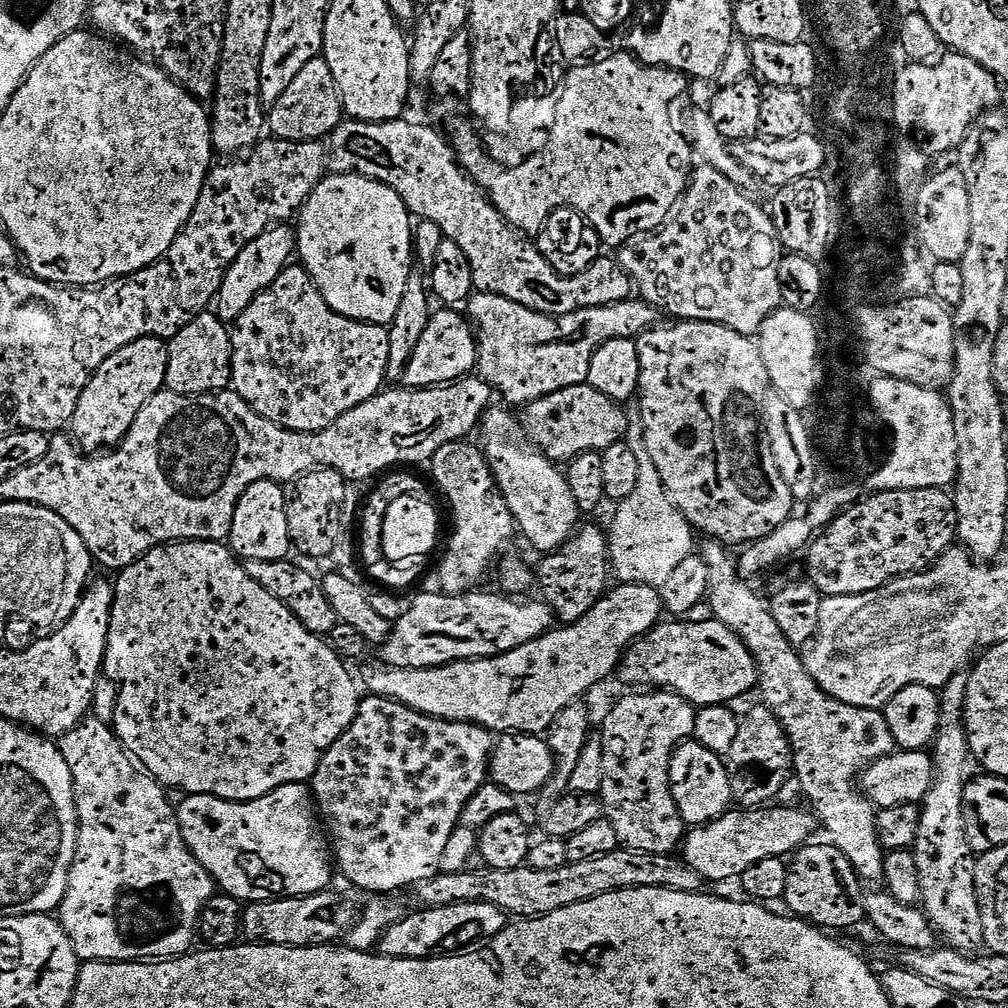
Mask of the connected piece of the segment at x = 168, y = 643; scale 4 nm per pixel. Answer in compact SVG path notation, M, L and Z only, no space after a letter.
M174 540L170 544L152 548L134 563L121 567L120 577L114 580L114 606L108 645L104 651L103 671L107 679L109 676L120 683L120 693L116 696L116 720L114 719L117 738L147 766L148 771L161 784L169 789L185 788L183 791L188 794L215 793L224 790L220 788L233 788L236 791L233 793L255 798L273 792L282 784L311 781L330 742L335 742L351 726L350 718L355 718L358 714L362 692L357 677L355 680L344 665L345 657L323 635L309 630L281 597L262 587L248 573L247 567L236 561L235 555L237 553L227 543L218 540Z

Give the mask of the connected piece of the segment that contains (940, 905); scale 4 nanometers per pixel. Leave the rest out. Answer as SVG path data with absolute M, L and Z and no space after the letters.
M945 687L940 697L940 728L934 741L934 775L920 808L914 851L923 912L936 932L948 939L945 941L951 947L968 954L973 951L971 948L984 944L984 927L976 893L977 857L968 841L964 821L964 791L974 772L964 722L966 692L963 687L956 687Z

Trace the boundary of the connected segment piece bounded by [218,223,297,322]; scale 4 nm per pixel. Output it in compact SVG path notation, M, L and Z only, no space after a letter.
M282 223L267 228L262 235L254 238L254 242L245 246L242 254L238 254L238 258L234 258L220 287L218 315L221 320L234 322L242 314L242 310L246 310L246 306L250 306L250 302L254 302L254 298L258 298L258 294L266 290L266 286L270 286L276 281L278 274L289 267L291 260L288 259L294 256L297 246L296 233L288 227L287 223Z

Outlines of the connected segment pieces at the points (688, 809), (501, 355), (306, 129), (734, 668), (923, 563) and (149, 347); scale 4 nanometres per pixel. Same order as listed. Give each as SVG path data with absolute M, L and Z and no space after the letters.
M689 738L676 748L670 764L670 782L676 810L685 825L709 824L733 807L732 773L728 771L725 757L710 750L695 738Z
M476 292L467 301L466 312L478 337L479 375L487 380L499 395L501 392L510 403L521 406L541 400L562 388L585 383L590 370L590 358L595 354L598 345L606 340L635 338L657 323L657 309L639 298L625 298L620 304L583 308L570 314L551 316L522 306L510 298L502 298L493 292Z
M317 58L306 62L306 66L302 66L298 78L294 78L294 82L290 82L290 87L286 90L286 94L282 94L282 98L278 98L278 102L271 105L270 111L266 116L266 128L278 140L323 141L325 139L324 136L331 137L335 133L345 116L344 100L340 97L340 88L336 84L332 68L327 60Z
M707 618L708 620L696 620L693 624L684 624L688 622L668 622L672 624L657 623L656 627L649 630L645 636L639 636L633 644L628 645L619 665L618 676L621 676L628 684L641 684L644 690L667 690L681 696L683 700L688 700L693 706L703 706L706 704L728 704L736 700L739 696L744 696L748 691L755 689L758 684L758 671L756 659L752 656L752 651L745 647L743 638L738 635L730 626L715 618Z
M899 488L896 492L877 492L865 497L861 504L853 503L845 507L840 515L823 529L819 539L807 549L808 572L812 575L809 577L821 593L829 596L853 596L873 592L900 576L911 576L913 572L923 572L924 569L931 568L952 543L957 543L956 502L945 489Z
M143 336L110 354L110 358L106 358L106 362L102 362L102 366L98 366L98 370L90 378L86 390L82 390L82 398L74 417L75 435L85 436L88 440L108 440L110 444L122 440L130 430L134 418L138 418L138 410L142 410L149 398L165 387L167 365L168 345L159 336Z

